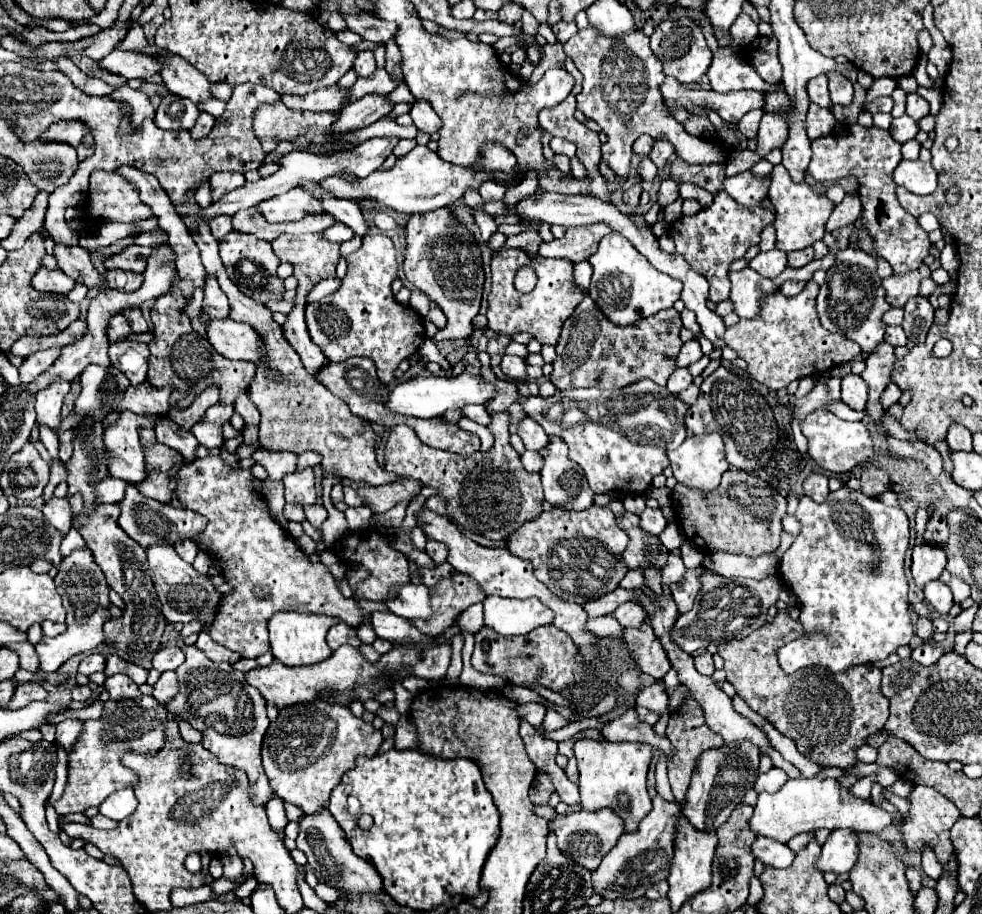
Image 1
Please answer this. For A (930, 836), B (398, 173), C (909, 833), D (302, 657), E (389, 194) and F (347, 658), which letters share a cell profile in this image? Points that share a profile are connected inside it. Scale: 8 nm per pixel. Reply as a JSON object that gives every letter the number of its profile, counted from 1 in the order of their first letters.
{"A":1,"B":2,"C":1,"D":3,"E":2,"F":4}

